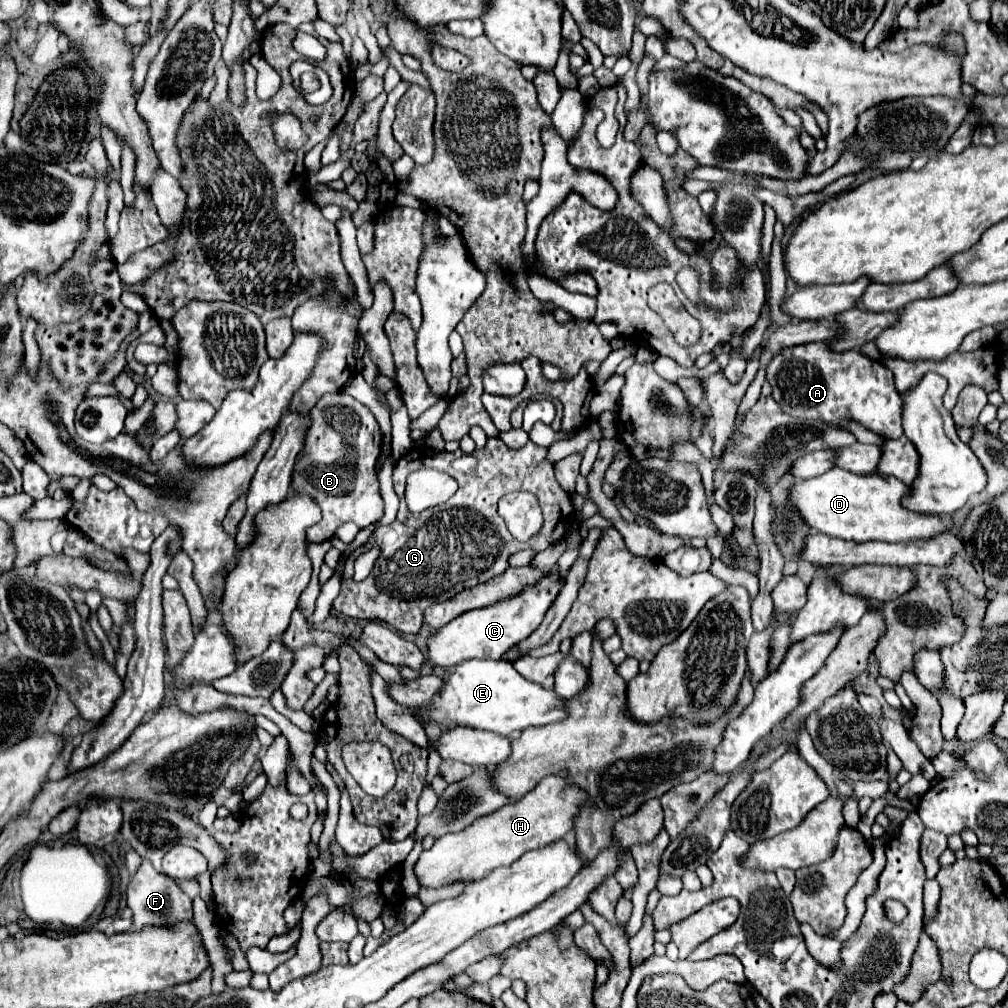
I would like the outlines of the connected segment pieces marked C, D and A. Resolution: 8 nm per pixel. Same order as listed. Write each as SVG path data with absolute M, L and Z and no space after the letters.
M547 574L539 584L525 588L521 594L497 602L487 608L479 608L473 612L465 612L457 616L453 622L445 624L441 630L431 634L427 638L427 654L429 654L429 666L457 666L463 660L471 658L489 658L489 660L499 660L509 648L531 636L533 630L543 622L543 616L547 608L553 604L561 590L561 578L557 574Z
M841 468L827 470L821 476L795 482L789 490L789 508L801 514L803 522L811 532L819 532L841 540L885 540L885 542L905 542L905 540L927 540L937 534L947 532L953 522L945 522L939 516L925 516L909 512L901 506L901 498L909 492L909 486L893 476L873 474L853 474Z
M811 342L811 344L799 344L799 346L787 346L783 348L767 366L767 380L773 386L773 398L781 404L783 412L801 418L801 420L823 420L829 424L843 426L845 418L859 420L865 428L871 432L885 436L885 438L901 438L903 426L901 426L901 396L895 388L893 374L881 364L873 362L867 356L863 356L859 350L849 352L833 352L825 342Z

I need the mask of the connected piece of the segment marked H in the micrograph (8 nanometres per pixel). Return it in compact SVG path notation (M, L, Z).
M561 774L547 776L519 802L505 804L493 814L477 818L465 830L441 836L431 850L423 850L415 864L417 882L419 886L441 888L455 882L481 880L491 870L513 864L529 850L547 846L549 842L559 842L569 830L573 830L573 818L587 800L585 790L569 784Z

